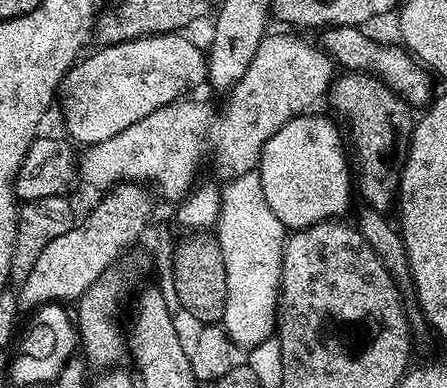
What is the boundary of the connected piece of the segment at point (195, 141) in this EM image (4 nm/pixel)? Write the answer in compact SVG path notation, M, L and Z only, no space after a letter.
M272 33L262 38L248 71L229 90L230 98L219 113L206 101L176 100L112 139L85 146L76 161L81 180L83 177L97 191L113 189L123 181L158 185L168 200L178 203L199 180L198 168L209 149L222 179L255 172L264 143L292 118L313 110L310 108L325 98L336 75L336 63L325 50L291 34Z

